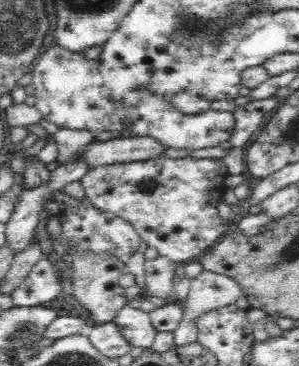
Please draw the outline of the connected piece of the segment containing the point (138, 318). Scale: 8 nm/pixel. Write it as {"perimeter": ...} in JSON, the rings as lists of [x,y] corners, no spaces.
{"perimeter":[[[127,304],[119,309],[112,321],[131,347],[150,348],[158,332],[147,312]]]}

